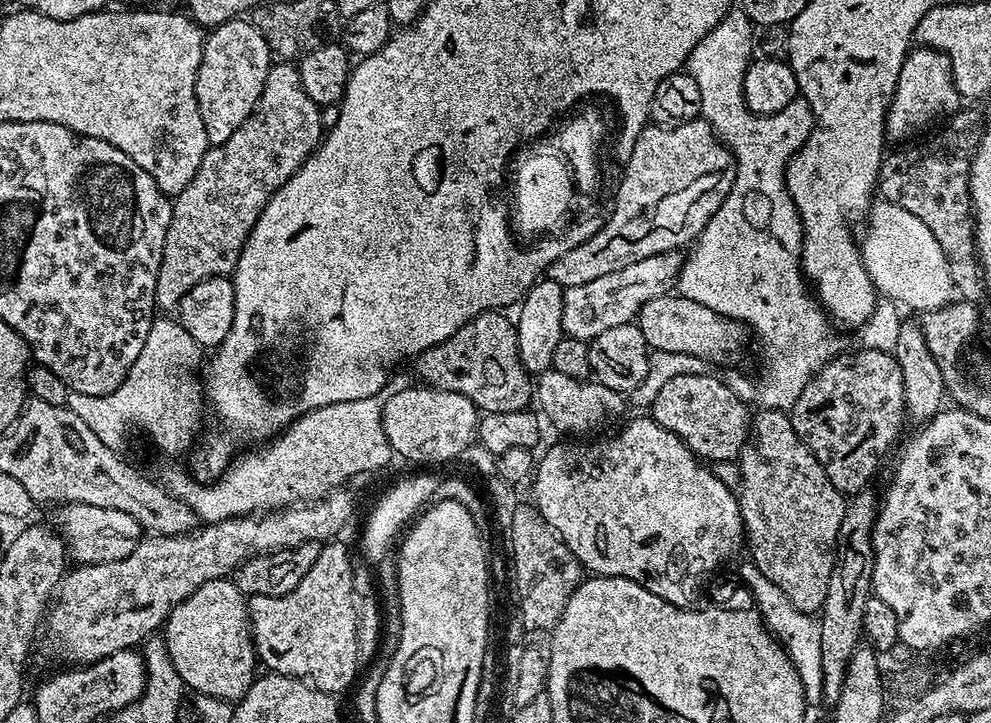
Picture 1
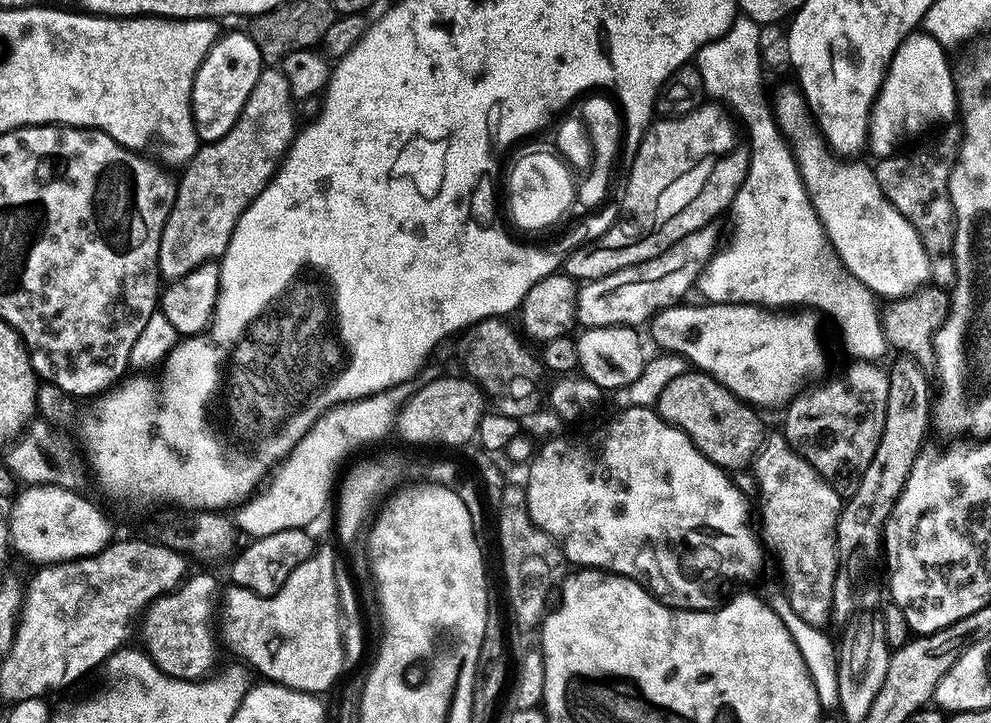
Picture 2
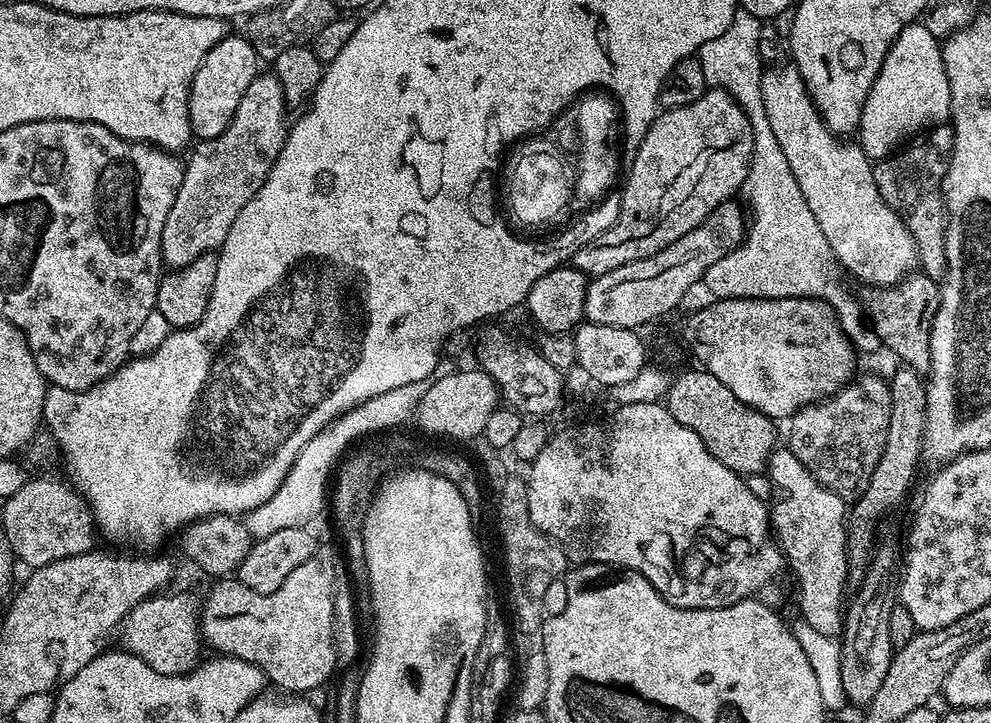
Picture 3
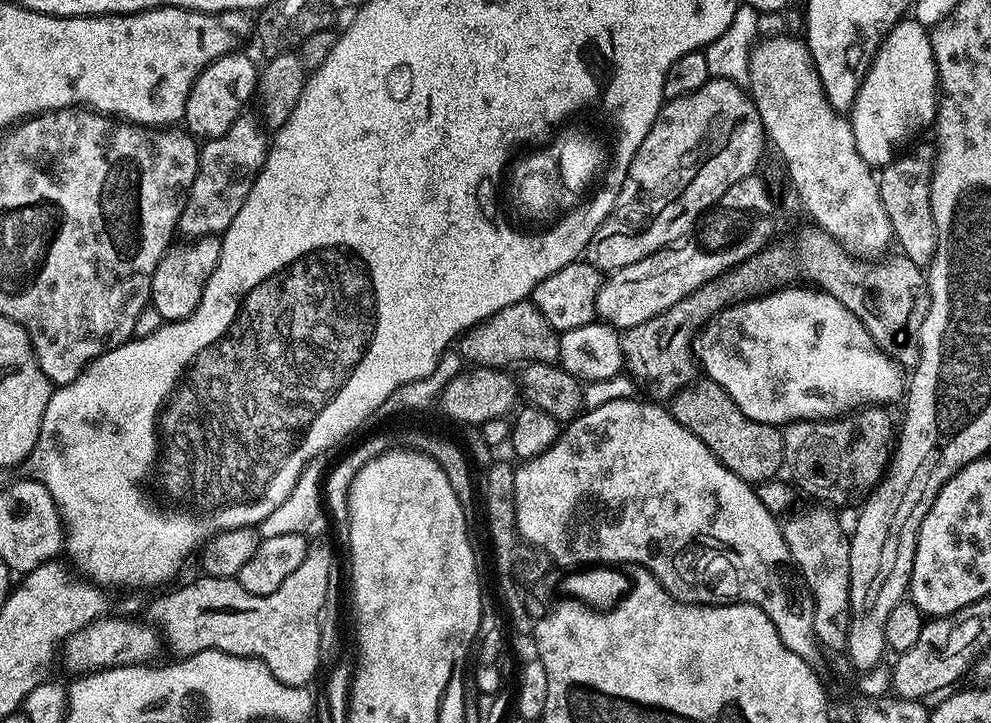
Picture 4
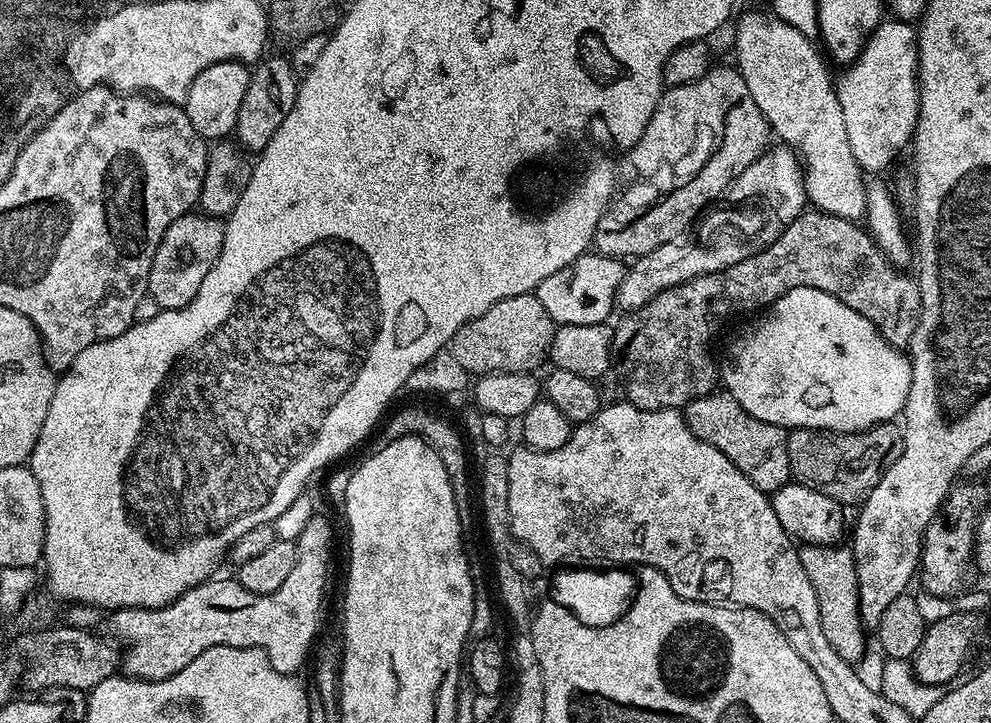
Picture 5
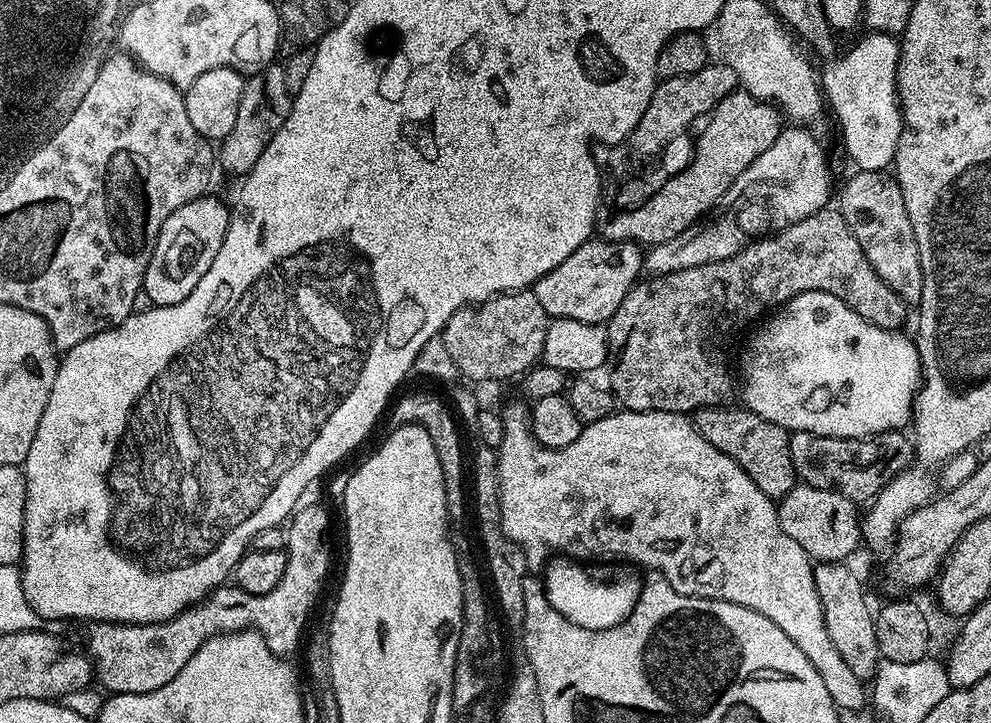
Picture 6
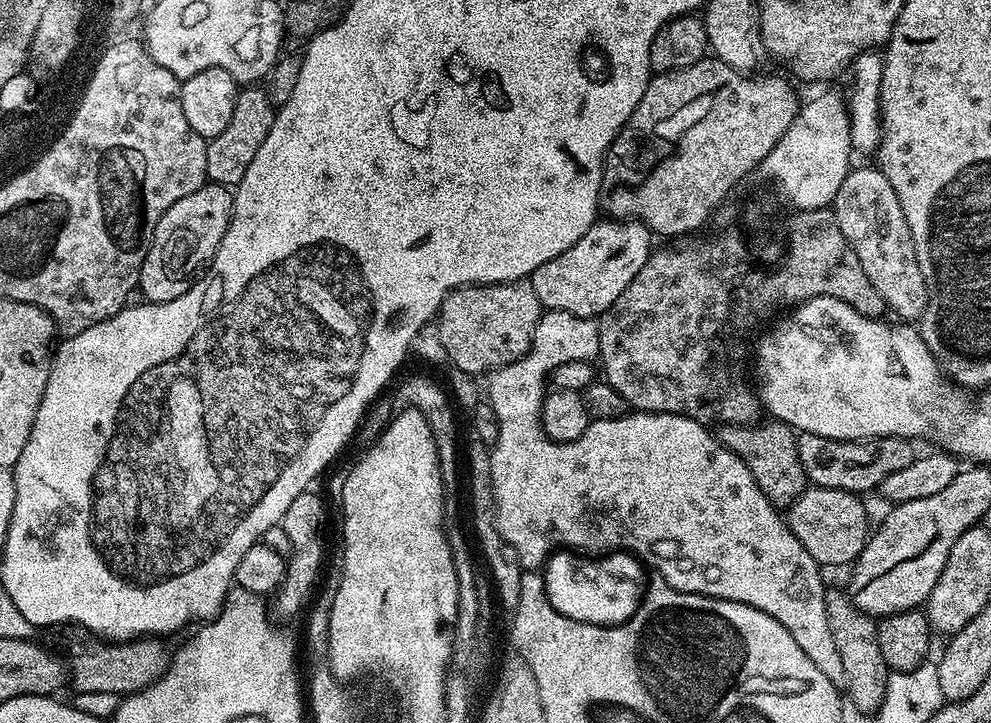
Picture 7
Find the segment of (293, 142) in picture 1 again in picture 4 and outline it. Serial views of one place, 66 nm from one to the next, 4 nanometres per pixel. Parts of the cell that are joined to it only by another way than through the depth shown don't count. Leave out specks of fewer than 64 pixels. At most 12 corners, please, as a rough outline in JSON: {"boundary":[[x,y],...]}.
{"boundary":[[240,115],[200,144],[181,237],[219,237],[266,162],[265,125]]}

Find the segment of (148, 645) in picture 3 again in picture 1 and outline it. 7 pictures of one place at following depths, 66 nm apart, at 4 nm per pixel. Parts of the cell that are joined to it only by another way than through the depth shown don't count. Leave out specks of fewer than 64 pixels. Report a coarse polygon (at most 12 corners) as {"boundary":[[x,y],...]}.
{"boundary":[[230,578],[173,608],[162,639],[185,689],[241,700],[258,675]]}

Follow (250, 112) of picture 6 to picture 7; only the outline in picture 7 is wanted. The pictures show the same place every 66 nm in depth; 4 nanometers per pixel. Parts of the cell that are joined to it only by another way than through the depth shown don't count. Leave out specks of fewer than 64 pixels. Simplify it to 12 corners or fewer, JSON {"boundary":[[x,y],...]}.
{"boundary":[[263,87],[237,91],[230,126],[206,146],[211,183],[242,182],[277,109]]}

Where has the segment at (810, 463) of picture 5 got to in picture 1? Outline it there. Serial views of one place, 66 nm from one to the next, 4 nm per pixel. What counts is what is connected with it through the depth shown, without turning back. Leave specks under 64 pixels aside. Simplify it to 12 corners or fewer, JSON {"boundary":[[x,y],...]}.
{"boundary":[[895,355],[819,368],[790,411],[848,498],[906,424]]}

